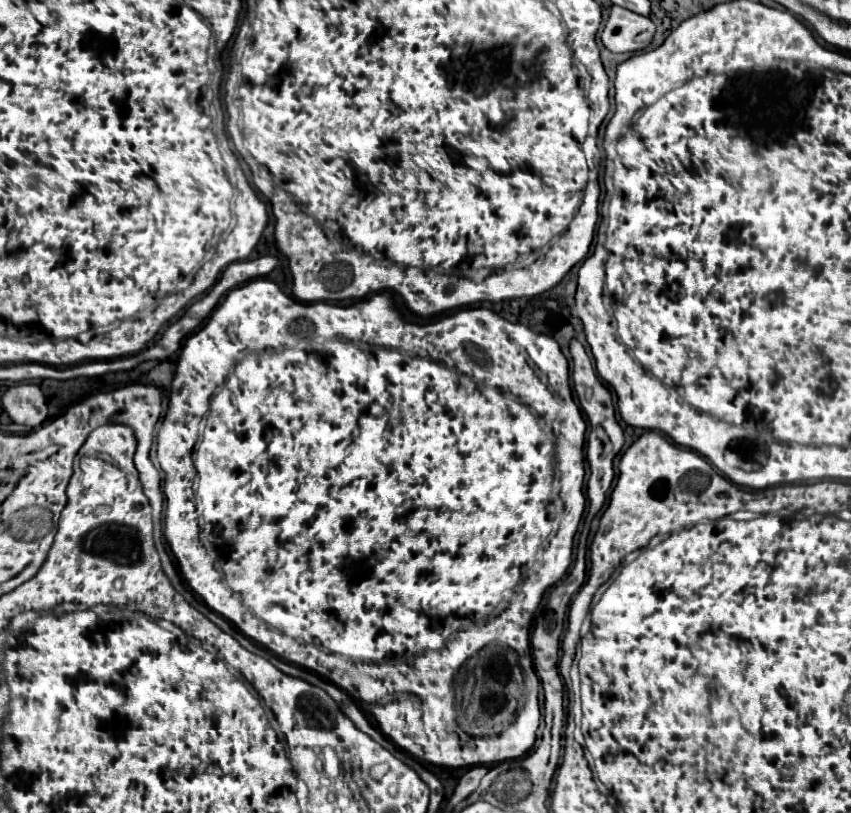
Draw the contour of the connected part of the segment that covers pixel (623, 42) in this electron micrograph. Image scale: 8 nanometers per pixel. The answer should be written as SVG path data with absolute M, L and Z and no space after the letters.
M614 5L600 33L600 41L612 53L632 53L650 45L654 23L648 17Z

